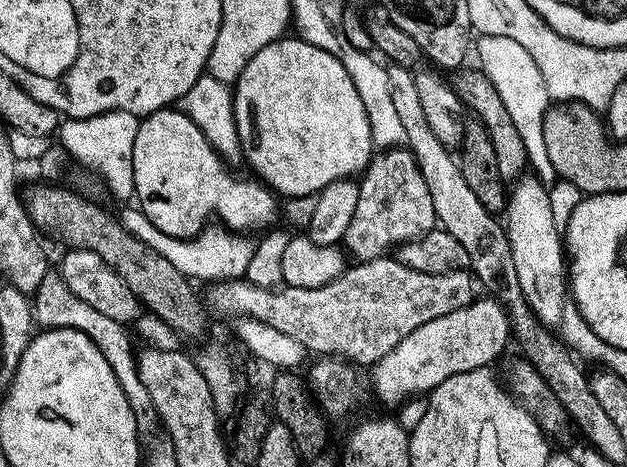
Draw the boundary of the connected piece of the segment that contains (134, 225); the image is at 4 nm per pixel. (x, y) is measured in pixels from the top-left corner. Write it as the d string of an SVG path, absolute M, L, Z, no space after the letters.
M128 209L132 210L122 214L125 228L146 244L150 244L150 248L154 248L154 252L166 256L166 260L170 260L170 264L174 264L174 268L178 268L178 272L182 272L189 280L214 284L227 279L243 279L247 275L250 262L254 260L257 249L254 242L248 239L251 237L227 228L219 228L220 230L208 228L200 237L191 240L171 238L156 228L146 215L140 213L139 209Z

